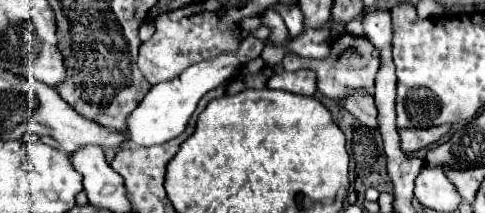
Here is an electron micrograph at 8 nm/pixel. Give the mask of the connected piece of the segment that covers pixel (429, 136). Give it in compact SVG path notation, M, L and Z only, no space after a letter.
M448 124L446 126L438 126L438 128L426 128L426 130L410 130L410 128L398 128L398 136L400 136L400 150L404 154L412 154L416 150L422 150L426 146L432 146L434 142L438 142L446 132L448 132Z

